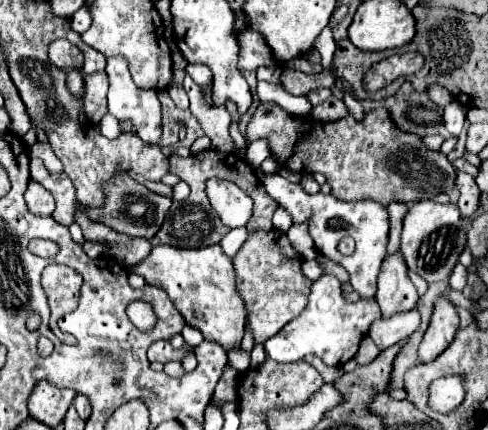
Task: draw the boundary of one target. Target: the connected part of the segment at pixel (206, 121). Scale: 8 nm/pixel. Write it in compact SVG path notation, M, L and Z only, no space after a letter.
M189 75L185 77L183 87L185 87L189 101L191 101L189 111L195 115L195 119L203 127L205 135L211 139L211 147L219 149L219 151L233 151L235 145L233 145L233 139L229 135L229 123L231 123L229 113L225 109L217 111L217 109L209 107L201 97L199 87L195 85L195 81Z

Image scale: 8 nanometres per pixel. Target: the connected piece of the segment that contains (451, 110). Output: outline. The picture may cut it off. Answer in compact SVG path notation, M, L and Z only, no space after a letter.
M453 101L449 107L445 107L443 113L443 121L449 129L449 133L453 137L460 135L461 130L463 129L466 116L463 115L463 105L459 105L457 101Z

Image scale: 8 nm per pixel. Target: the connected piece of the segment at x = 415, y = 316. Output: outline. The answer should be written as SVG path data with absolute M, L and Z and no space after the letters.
M417 309L395 313L391 317L381 317L373 321L369 329L369 337L375 341L379 349L387 349L399 343L401 339L409 337L419 327L419 323L421 323L421 315Z

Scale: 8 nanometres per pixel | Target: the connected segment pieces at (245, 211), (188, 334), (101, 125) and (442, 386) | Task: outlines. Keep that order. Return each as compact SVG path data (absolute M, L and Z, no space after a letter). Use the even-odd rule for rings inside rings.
M209 179L206 193L213 209L223 217L227 227L243 227L253 213L253 199L235 183L223 179Z
M185 325L185 327L183 327L183 339L185 339L185 343L189 343L191 347L197 347L205 337L203 337L201 331L197 331L195 327Z
M109 113L97 123L97 129L99 129L101 135L105 135L105 137L109 137L109 139L115 139L115 137L121 135L121 129L119 129L117 119L113 119L113 115L109 115Z
M443 377L431 385L429 403L435 411L449 413L461 403L461 399L463 399L461 377Z

